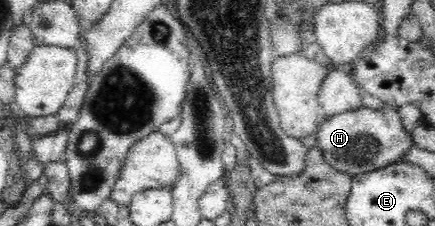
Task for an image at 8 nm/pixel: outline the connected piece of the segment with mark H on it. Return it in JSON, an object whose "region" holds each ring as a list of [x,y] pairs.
{"region":[[[383,103],[381,108],[364,108],[361,106],[328,117],[325,122],[321,123],[321,126],[313,136],[317,137],[317,150],[325,155],[327,162],[333,165],[335,169],[349,172],[352,175],[398,163],[403,160],[407,152],[415,145],[412,131],[407,130],[407,127],[403,126],[403,117],[401,117],[399,109],[387,103]]]}

